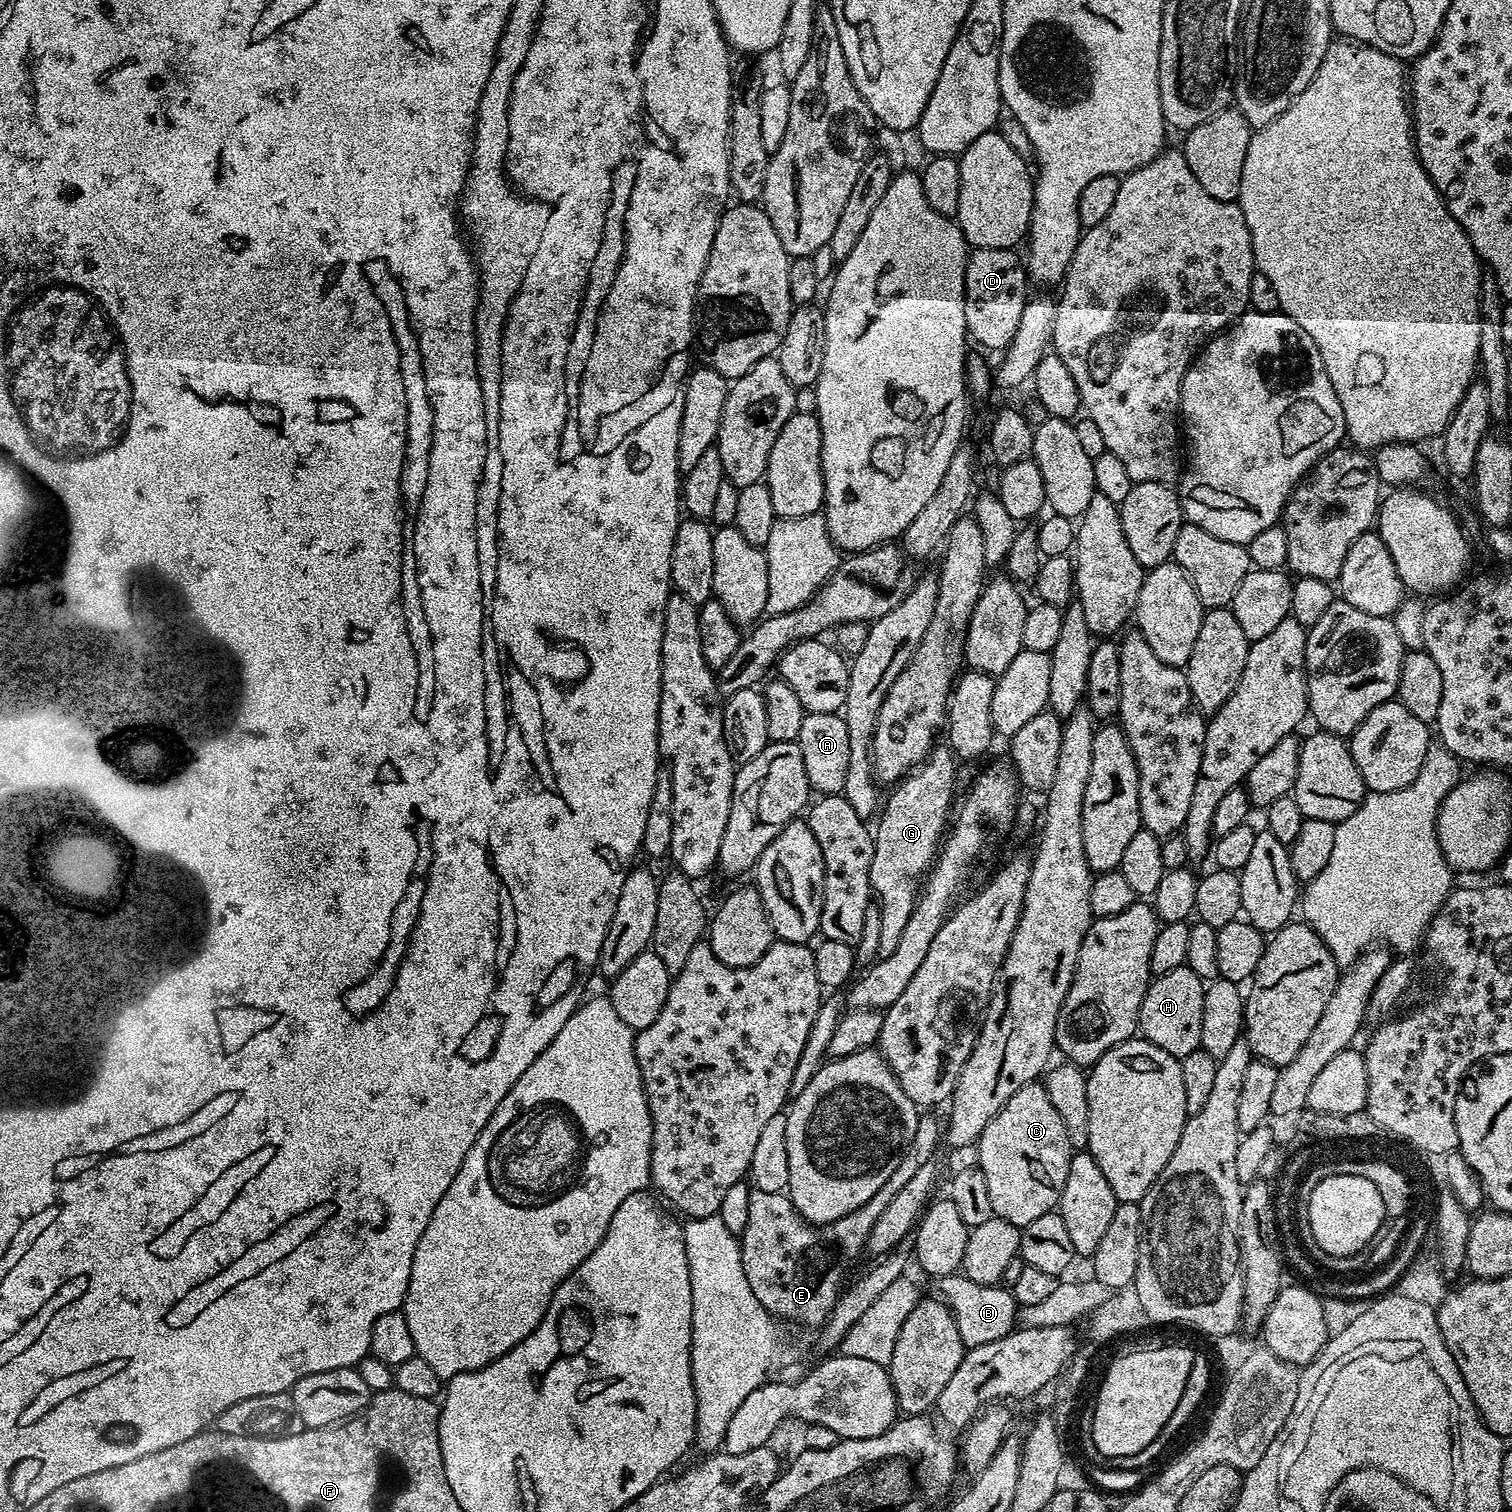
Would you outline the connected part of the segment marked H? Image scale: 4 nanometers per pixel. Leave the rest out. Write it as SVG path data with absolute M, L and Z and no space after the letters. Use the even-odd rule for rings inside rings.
M1186 966L1156 976L1149 983L1140 1007L1138 1028L1143 1039L1177 1058L1197 1051L1202 1038L1202 1002L1205 987L1205 981Z

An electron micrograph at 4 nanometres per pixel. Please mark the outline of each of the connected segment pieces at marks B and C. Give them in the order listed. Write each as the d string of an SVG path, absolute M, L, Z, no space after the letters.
M963 1274L939 1277L935 1281L939 1299L943 1300L952 1312L958 1326L965 1349L986 1346L986 1342L998 1342L1018 1324L1018 1305L1011 1291L995 1284L979 1284Z
M1033 1082L1022 1086L1022 1090L1018 1090L1018 1094L1014 1094L1014 1098L1010 1098L1010 1102L1006 1102L1006 1106L1002 1106L994 1118L990 1118L986 1130L982 1130L980 1135L979 1148L978 1166L986 1178L986 1190L990 1190L990 1206L995 1215L1022 1230L1034 1222L1034 1218L1042 1218L1042 1214L1053 1211L1059 1205L1074 1149L1070 1146L1070 1138L1066 1138L1066 1126L1062 1126L1058 1110L1050 1106L1043 1083Z

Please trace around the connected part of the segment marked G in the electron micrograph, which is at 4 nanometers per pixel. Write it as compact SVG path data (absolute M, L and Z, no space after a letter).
M947 746L933 747L924 759L924 763L909 772L891 789L892 797L889 800L887 797L886 803L879 813L880 825L875 825L874 828L874 858L870 862L870 886L874 902L879 905L882 914L881 957L894 954L894 949L902 938L902 930L906 930L906 922L910 922L910 914L922 892L922 885L942 848L942 841L946 836L944 823L947 820L949 823L950 813L953 811L952 795L956 792L956 767L958 767L958 761L952 755L951 748Z

